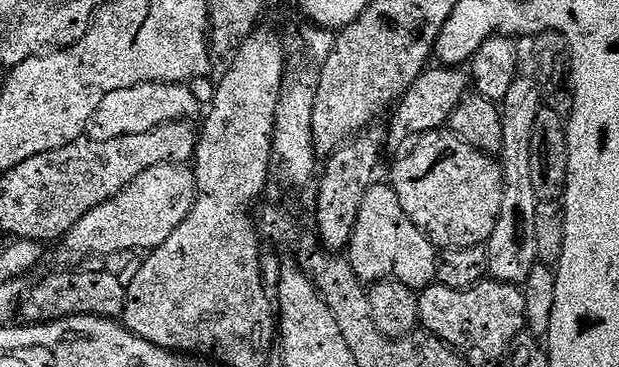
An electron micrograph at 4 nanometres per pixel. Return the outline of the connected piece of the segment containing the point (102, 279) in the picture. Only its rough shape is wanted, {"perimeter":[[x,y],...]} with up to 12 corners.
{"perimeter":[[105,271],[56,272],[21,303],[28,324],[119,319],[127,285]]}

